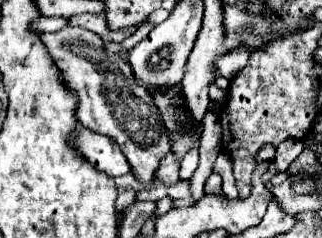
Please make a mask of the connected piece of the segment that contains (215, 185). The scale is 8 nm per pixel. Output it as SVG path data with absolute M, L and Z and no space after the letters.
M211 173L207 183L205 183L205 195L219 195L219 197L225 197L223 191L221 191L221 177L217 173Z

